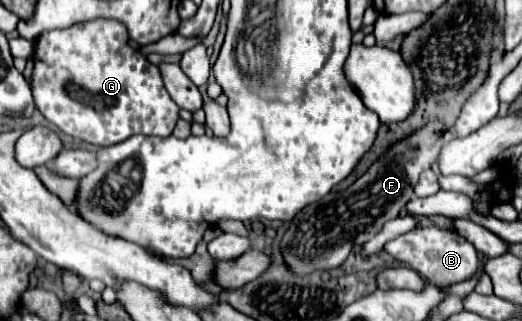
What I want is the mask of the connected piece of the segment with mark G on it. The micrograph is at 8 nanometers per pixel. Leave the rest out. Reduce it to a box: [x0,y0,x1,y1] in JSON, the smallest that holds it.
[30,19,180,147]

